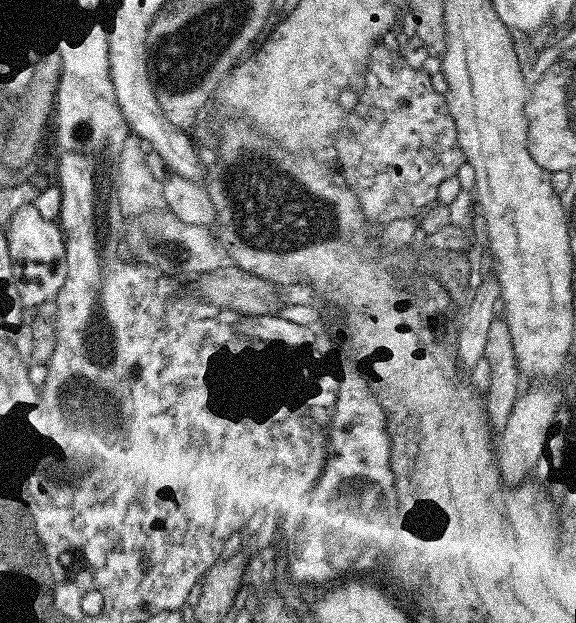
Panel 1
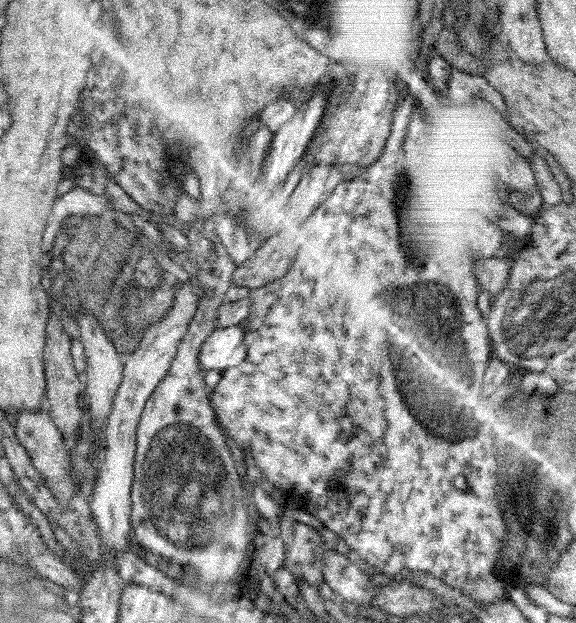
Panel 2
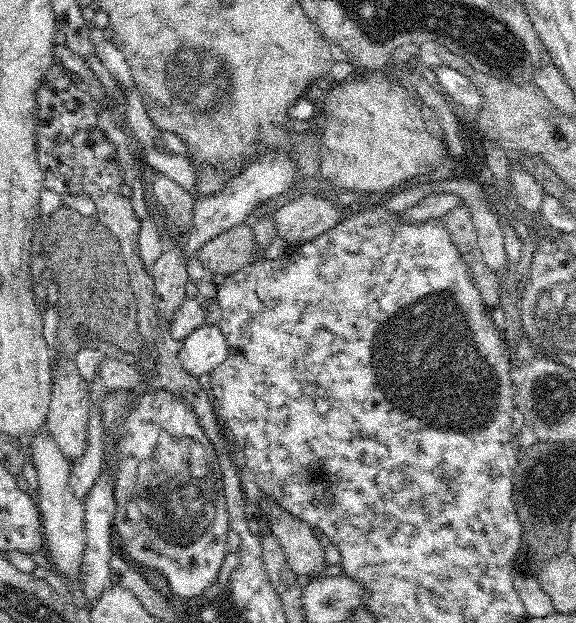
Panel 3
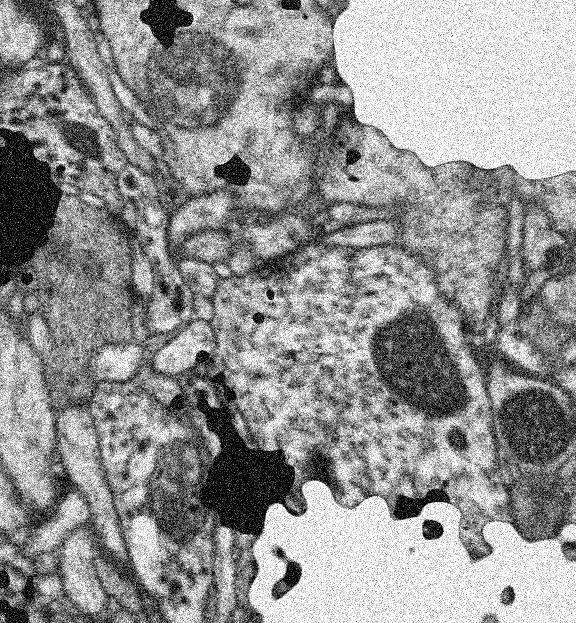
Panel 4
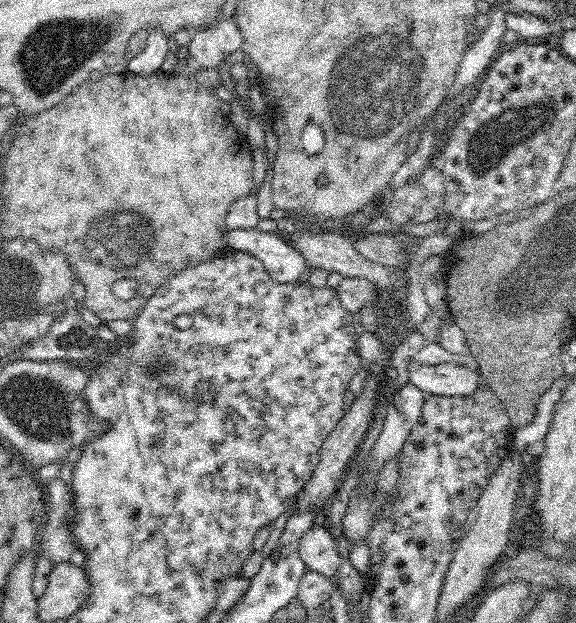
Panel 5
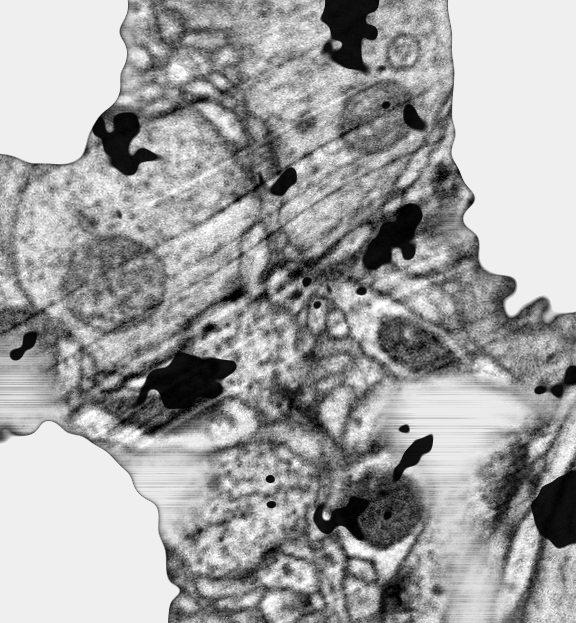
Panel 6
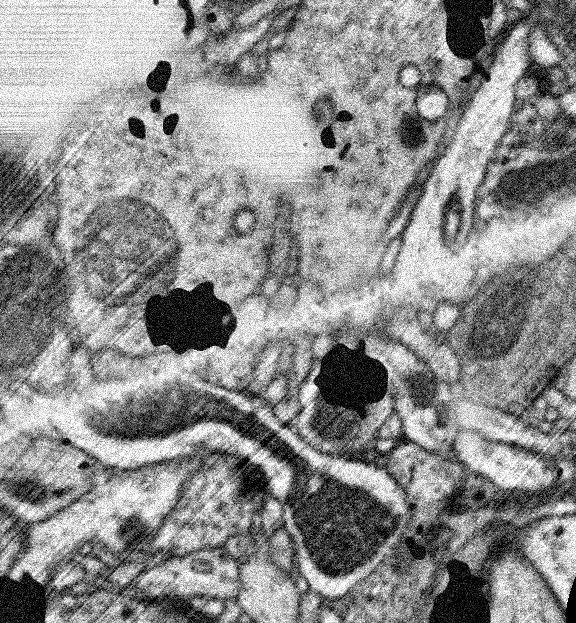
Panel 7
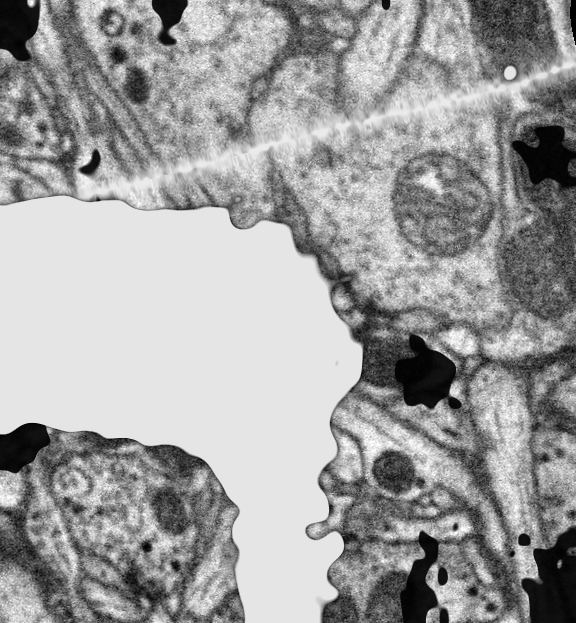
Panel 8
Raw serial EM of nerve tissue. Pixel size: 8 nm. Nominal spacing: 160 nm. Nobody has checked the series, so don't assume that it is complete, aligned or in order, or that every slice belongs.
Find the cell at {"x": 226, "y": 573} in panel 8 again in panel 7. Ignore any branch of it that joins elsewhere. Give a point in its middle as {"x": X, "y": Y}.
{"x": 267, "y": 595}

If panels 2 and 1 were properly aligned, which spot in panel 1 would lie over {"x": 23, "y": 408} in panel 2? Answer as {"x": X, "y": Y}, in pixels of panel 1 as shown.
{"x": 528, "y": 437}

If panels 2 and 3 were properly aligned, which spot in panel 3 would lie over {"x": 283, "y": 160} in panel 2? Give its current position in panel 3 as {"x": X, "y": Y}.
{"x": 291, "y": 158}

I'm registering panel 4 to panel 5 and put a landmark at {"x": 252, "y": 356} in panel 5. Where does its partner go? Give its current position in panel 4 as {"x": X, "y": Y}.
{"x": 320, "y": 348}

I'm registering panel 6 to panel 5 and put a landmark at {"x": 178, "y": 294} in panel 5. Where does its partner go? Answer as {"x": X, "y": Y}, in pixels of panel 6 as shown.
{"x": 182, "y": 330}

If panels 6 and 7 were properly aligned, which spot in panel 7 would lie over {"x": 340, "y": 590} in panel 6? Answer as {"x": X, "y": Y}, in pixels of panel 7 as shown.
{"x": 286, "y": 610}

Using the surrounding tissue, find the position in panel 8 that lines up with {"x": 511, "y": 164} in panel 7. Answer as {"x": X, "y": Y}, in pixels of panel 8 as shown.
{"x": 34, "y": 113}

